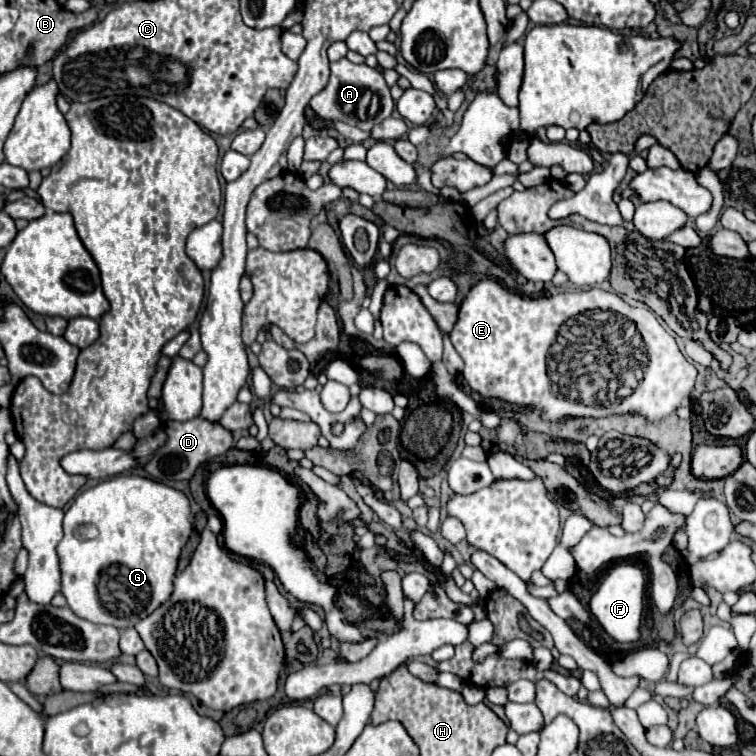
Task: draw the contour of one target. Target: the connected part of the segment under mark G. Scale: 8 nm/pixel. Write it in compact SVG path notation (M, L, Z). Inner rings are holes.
M121 474L107 478L97 486L81 492L65 512L65 536L57 546L63 574L61 594L67 598L69 608L79 618L85 618L95 624L111 624L119 630L135 626L141 618L149 616L171 596L177 560L181 548L189 540L191 530L191 508L183 492L137 474Z

